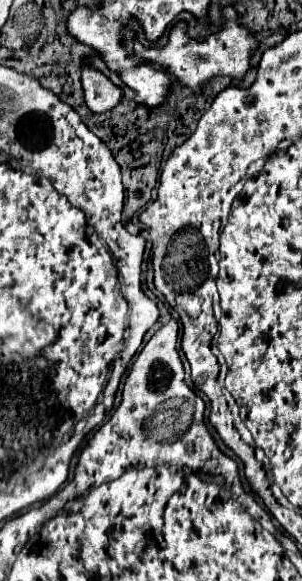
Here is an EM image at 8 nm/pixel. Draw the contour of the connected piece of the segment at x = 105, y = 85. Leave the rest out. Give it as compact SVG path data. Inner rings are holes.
M88 65L82 69L82 87L86 95L86 105L90 111L108 111L122 99L122 89L118 89L106 75L92 71Z

